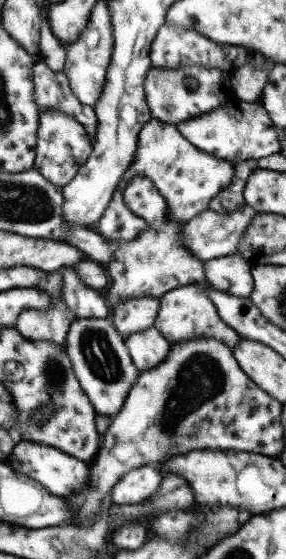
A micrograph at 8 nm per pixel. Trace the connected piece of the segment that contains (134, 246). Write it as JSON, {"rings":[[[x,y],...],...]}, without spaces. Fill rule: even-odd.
{"rings":[[[135,176],[124,186],[124,205],[135,215],[147,221],[148,230],[139,233],[136,240],[123,241],[114,251],[111,263],[105,266],[110,284],[104,291],[110,308],[118,302],[139,297],[160,298],[163,294],[187,284],[197,284],[206,279],[204,261],[192,254],[184,242],[184,222],[173,221],[165,197],[145,176]]]}

